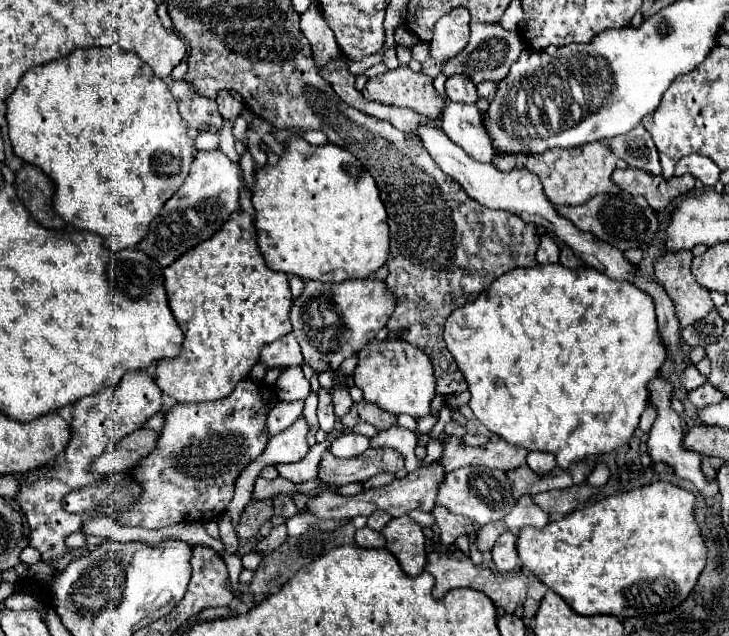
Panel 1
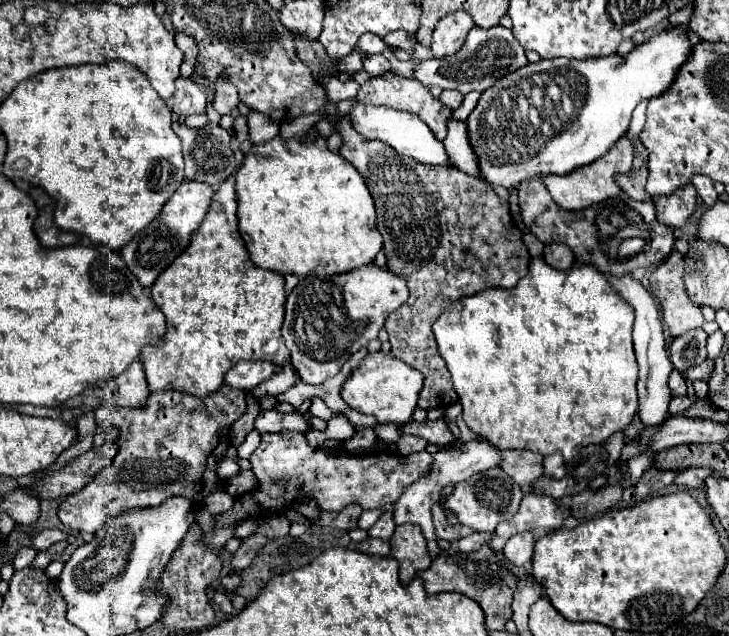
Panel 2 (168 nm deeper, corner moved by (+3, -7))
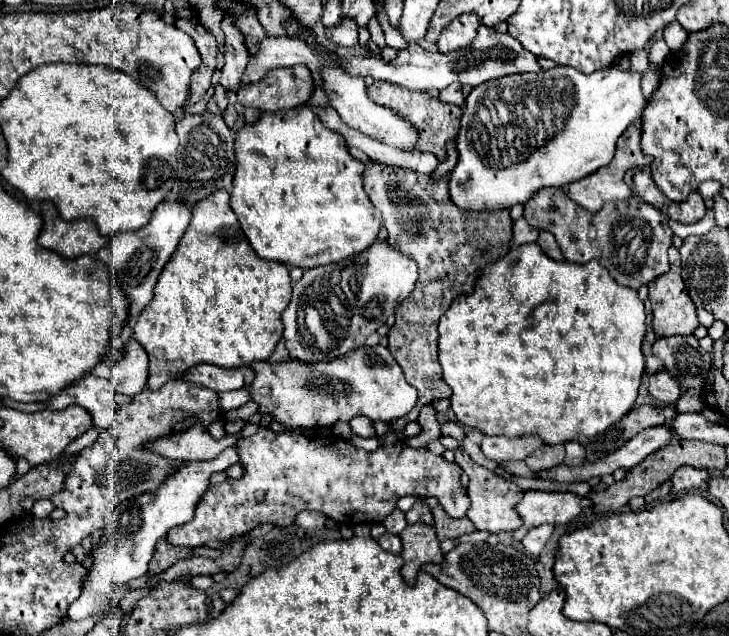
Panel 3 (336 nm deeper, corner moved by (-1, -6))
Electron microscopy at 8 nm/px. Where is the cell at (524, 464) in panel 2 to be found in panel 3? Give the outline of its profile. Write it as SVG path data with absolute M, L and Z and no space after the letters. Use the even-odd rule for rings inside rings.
M556 444L556 446L540 446L532 456L526 458L526 464L530 470L546 470L546 468L554 468L558 464L564 462L564 446Z

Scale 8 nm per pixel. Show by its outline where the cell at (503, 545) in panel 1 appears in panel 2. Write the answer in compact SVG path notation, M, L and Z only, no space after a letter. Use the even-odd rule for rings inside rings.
M518 533L518 535L510 537L504 545L506 561L516 565L516 567L522 567L524 563L530 563L532 545L534 545L534 535L532 533Z

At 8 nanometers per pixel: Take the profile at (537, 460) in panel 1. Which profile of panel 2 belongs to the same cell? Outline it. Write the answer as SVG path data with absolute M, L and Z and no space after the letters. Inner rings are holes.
M554 453L554 455L544 457L544 475L546 477L562 479L564 473L566 473L566 467L564 467L564 459L560 457L560 453Z

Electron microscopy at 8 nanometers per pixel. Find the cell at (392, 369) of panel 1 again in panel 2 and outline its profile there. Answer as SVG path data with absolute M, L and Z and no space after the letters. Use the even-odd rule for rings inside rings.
M378 351L378 353L368 353L364 361L352 371L352 375L346 379L342 387L342 399L358 413L374 415L378 423L406 425L412 421L422 385L424 377L416 369L412 369L410 365L392 355L384 355Z

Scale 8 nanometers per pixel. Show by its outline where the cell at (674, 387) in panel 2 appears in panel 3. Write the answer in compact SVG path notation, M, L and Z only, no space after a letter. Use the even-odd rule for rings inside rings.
M664 370L650 374L646 378L646 390L652 398L656 398L658 402L664 402L664 404L672 404L680 396L680 388L678 388L676 380L672 380L672 376L668 376L668 372L664 372Z

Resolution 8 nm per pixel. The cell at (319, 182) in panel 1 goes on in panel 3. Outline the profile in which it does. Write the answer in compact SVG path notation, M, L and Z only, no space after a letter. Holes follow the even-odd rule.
M308 104L286 112L262 112L256 122L244 124L236 136L234 154L238 166L230 192L230 208L260 258L308 269L325 266L329 259L340 262L354 256L378 238L382 220L362 188L364 164L350 156L346 140L326 128Z

